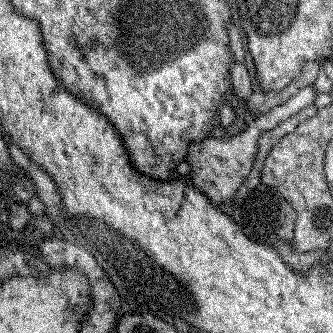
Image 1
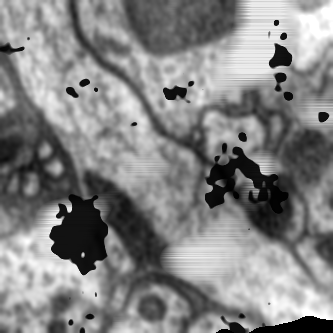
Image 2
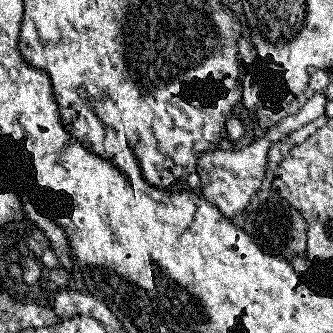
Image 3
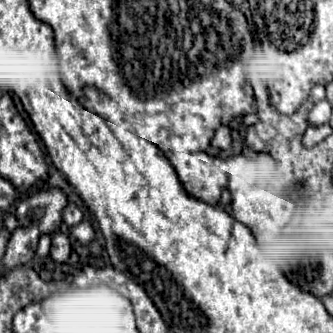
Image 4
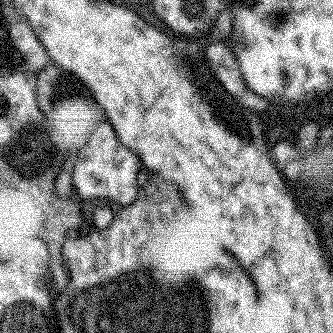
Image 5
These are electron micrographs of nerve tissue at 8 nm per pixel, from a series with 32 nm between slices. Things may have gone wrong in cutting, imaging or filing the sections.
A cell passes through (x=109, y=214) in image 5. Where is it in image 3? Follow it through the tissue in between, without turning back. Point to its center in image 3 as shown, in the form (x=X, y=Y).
(x=233, y=125)

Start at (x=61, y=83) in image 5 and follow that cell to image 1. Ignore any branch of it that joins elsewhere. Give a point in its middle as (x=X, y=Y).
(x=266, y=217)

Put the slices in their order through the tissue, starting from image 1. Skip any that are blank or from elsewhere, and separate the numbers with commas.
1, 3, 4, 2, 5

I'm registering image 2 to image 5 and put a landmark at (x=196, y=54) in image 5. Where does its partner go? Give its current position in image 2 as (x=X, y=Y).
(x=147, y=262)

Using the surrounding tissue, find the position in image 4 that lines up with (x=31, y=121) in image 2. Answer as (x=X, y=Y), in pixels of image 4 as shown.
(x=59, y=186)

